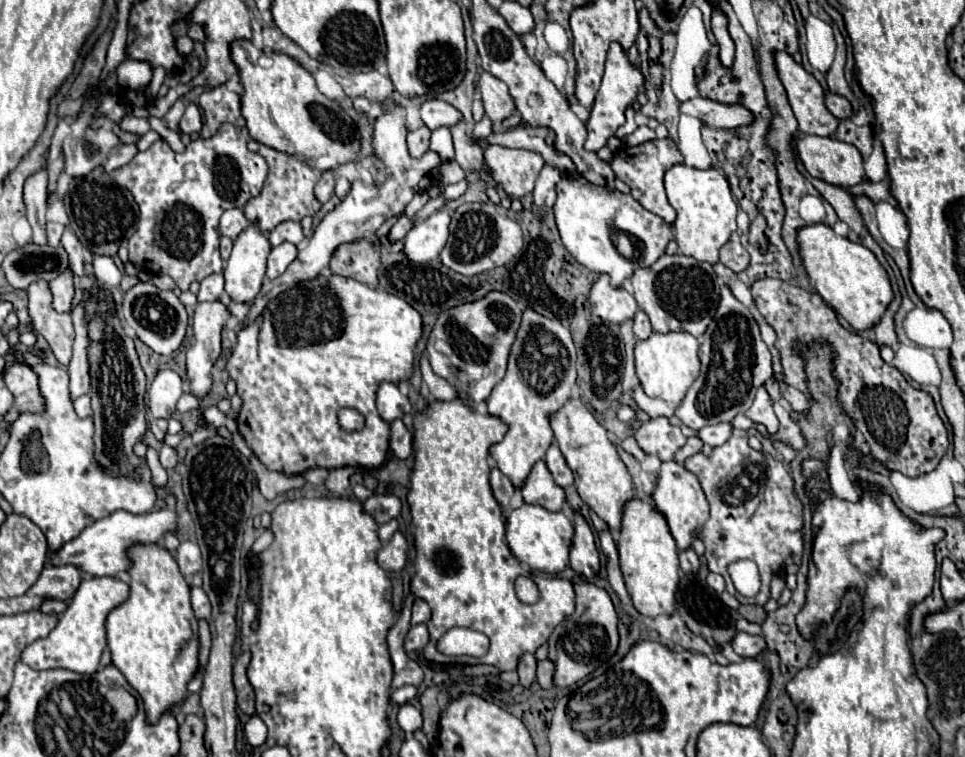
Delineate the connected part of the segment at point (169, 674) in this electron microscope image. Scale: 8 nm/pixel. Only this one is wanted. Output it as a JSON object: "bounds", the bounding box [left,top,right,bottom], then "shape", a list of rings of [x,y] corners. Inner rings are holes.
{"bounds":[107,544,197,722],"shape":[[[133,544],[129,556],[129,598],[107,616],[107,644],[113,664],[141,694],[149,722],[185,700],[187,682],[197,672],[197,626],[191,608],[191,590],[179,572],[177,560],[161,544]]]}

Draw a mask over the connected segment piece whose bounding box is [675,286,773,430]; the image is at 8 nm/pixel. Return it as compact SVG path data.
M721 286L721 302L701 338L699 360L701 374L675 408L675 416L693 430L729 422L737 414L745 414L753 402L753 392L773 376L771 352L759 336L759 326L749 308L733 296L729 286Z

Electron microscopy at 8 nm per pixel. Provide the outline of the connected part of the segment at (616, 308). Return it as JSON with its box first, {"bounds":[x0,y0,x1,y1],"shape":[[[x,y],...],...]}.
{"bounds":[591,274,637,324],"shape":[[[601,274],[591,288],[591,308],[603,322],[621,324],[631,320],[637,312],[637,302],[625,288],[615,288],[607,274]]]}

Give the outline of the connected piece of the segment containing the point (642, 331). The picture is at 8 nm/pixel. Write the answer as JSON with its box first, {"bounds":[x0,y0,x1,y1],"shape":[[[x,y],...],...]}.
{"bounds":[633,310,653,340],"shape":[[[639,310],[637,316],[635,316],[635,320],[633,320],[633,332],[635,332],[635,336],[639,340],[645,340],[653,332],[651,330],[651,322],[649,322],[649,318],[647,318],[647,314],[643,310]]]}

